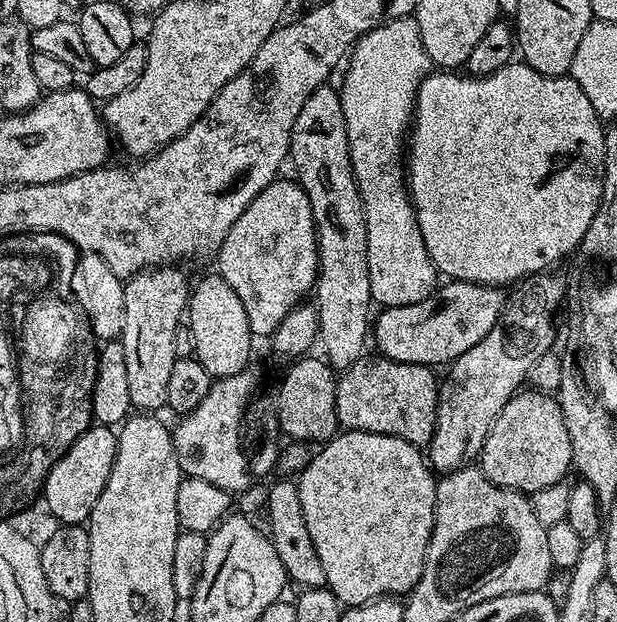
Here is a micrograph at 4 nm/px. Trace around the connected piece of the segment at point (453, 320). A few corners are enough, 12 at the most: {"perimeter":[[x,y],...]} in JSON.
{"perimeter":[[446,280],[382,308],[376,352],[448,366],[495,327],[495,285]]}

